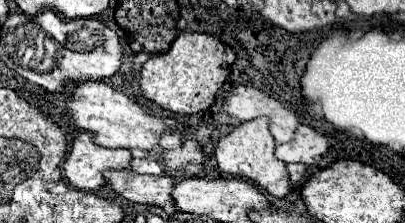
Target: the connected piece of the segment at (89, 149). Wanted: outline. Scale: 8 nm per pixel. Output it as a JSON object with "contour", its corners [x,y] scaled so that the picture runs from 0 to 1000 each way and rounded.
{"contour":[[[205,587],[185,614],[175,677],[156,731],[160,794],[185,848],[240,857],[264,830],[254,767],[314,758],[323,740],[323,686],[314,668],[264,668],[230,641],[230,605]]]}

